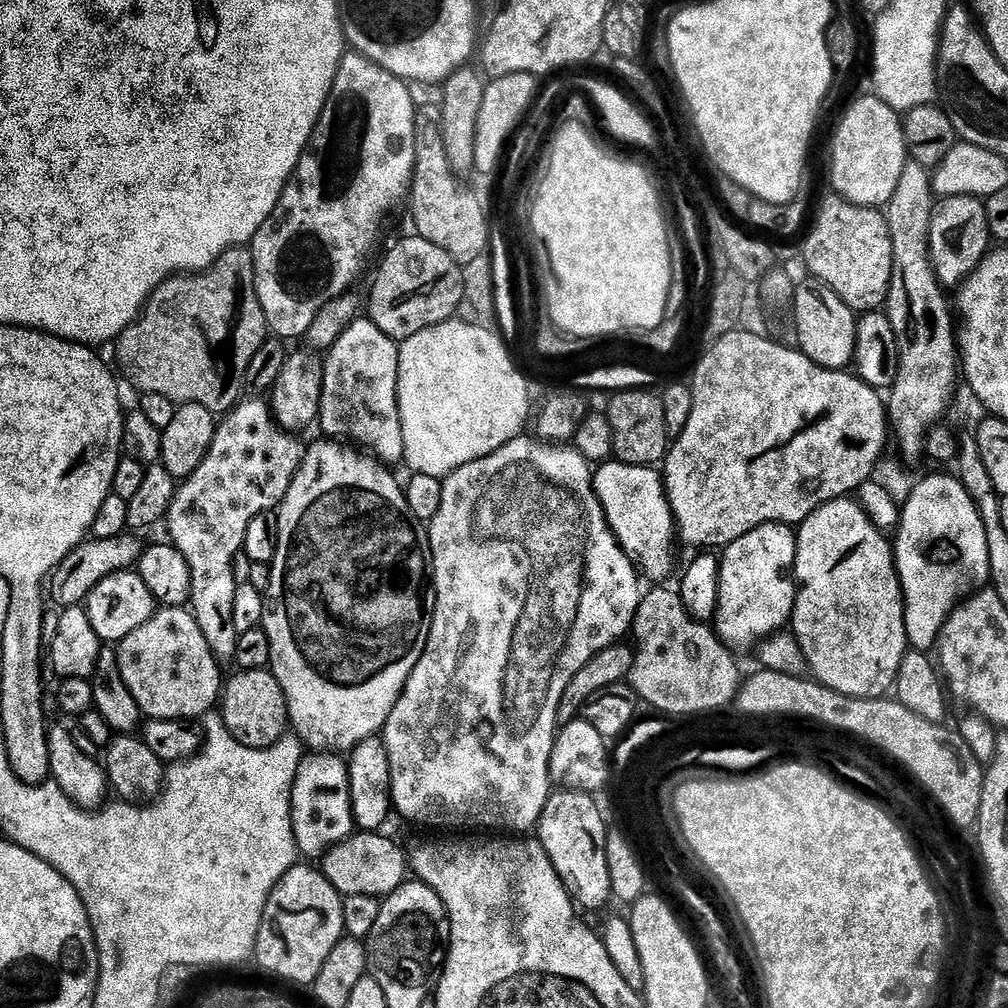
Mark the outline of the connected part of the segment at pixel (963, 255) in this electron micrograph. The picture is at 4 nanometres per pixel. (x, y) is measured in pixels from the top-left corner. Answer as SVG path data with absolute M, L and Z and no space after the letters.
M950 196L941 199L932 213L928 249L932 255L932 268L936 272L936 279L945 289L952 290L952 287L955 289L963 285L990 251L988 210L985 201L975 196Z

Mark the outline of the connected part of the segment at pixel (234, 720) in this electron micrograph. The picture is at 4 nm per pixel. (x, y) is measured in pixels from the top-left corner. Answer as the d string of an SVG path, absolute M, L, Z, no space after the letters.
M271 670L237 671L232 681L225 683L222 688L222 715L224 725L238 742L251 748L269 748L286 735L290 728L288 718L288 695L282 694L282 686Z

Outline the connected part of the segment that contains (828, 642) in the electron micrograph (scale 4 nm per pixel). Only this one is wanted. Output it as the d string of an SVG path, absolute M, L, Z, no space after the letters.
M841 498L839 500L832 500L829 504L823 504L818 510L814 510L814 514L810 514L810 518L806 518L801 524L798 525L798 531L796 532L796 567L794 569L794 579L798 585L796 590L796 609L792 611L792 619L790 621L790 631L793 636L798 638L800 643L800 653L804 655L804 663L807 671L812 671L811 675L821 684L826 687L830 687L835 691L842 693L846 696L856 696L858 699L874 699L876 697L883 697L885 693L889 691L896 683L896 675L900 669L900 664L904 661L905 652L909 651L910 645L908 642L908 635L906 634L906 622L904 621L904 591L900 585L900 575L896 569L896 553L894 551L894 544L891 539L880 529L874 526L874 522L870 522L870 518L864 513L864 508L859 502L852 498Z

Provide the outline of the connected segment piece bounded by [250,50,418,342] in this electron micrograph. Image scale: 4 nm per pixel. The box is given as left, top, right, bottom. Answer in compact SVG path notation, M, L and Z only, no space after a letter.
M355 50L345 51L336 71L328 101L325 102L322 114L316 123L316 128L312 131L312 137L308 140L308 147L305 148L296 171L292 173L291 180L284 187L284 193L280 195L280 200L276 203L276 209L270 214L270 218L266 218L266 222L262 222L262 226L250 242L252 257L254 258L252 271L258 301L266 312L269 329L284 342L290 342L295 336L307 337L310 326L316 320L316 312L308 304L313 304L313 306L326 304L334 298L345 295L351 289L348 287L363 274L364 267L368 264L368 255L376 248L376 239L380 236L380 227L383 226L384 219L399 206L400 199L403 196L405 199L409 195L414 173L418 168L416 158L416 114L418 104L412 101L412 92L408 88L411 87L405 81L395 76L390 70L386 70L382 65L375 64L369 56L363 56L362 53Z

